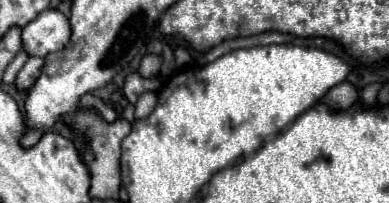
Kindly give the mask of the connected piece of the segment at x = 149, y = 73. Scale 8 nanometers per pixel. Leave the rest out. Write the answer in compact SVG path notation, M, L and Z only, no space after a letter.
M146 55L140 63L140 77L144 79L154 79L158 75L158 69L160 69L160 57L158 55Z

